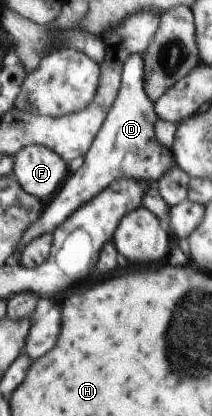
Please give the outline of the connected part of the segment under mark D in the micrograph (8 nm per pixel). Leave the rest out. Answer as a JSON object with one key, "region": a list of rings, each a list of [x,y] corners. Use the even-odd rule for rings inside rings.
{"region":[[[133,53],[123,64],[121,87],[117,91],[115,103],[107,112],[107,119],[101,125],[101,131],[97,133],[89,151],[84,155],[83,165],[74,172],[69,172],[59,191],[44,206],[43,213],[25,227],[23,243],[19,251],[25,249],[23,247],[25,243],[31,243],[43,233],[51,233],[73,211],[77,213],[77,209],[85,207],[85,203],[89,203],[91,197],[103,191],[117,177],[131,177],[133,181],[137,179],[137,181],[157,185],[159,179],[163,179],[173,167],[177,167],[173,151],[161,145],[155,137],[154,125],[161,119],[157,117],[155,107],[153,107],[154,103],[145,91],[145,64],[142,55]]]}

